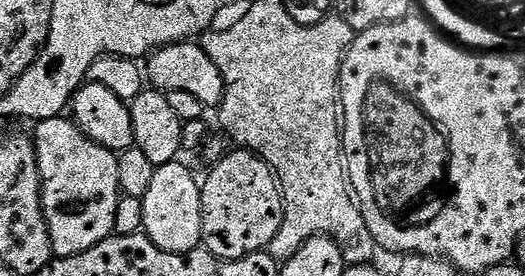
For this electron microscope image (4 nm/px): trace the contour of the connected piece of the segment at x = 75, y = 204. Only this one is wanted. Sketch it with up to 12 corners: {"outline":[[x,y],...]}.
{"outline":[[65,115],[32,139],[55,257],[113,233],[118,157]]}

